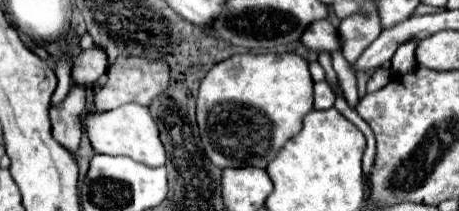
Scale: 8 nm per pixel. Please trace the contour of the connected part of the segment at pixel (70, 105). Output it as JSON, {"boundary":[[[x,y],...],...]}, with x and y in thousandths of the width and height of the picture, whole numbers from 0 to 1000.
{"boundary":[[[159,393],[146,460],[129,488],[129,507],[111,507],[111,592],[115,649],[150,697],[155,725],[172,697],[176,668],[176,592],[172,555],[185,526],[185,403]]]}

